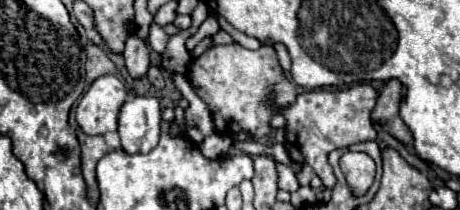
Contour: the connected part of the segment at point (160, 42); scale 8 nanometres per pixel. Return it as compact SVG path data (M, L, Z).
M150 24L148 44L150 44L152 50L156 50L158 54L162 54L164 48L166 48L166 44L168 44L168 38L170 38L170 36L162 30L162 26L158 26L158 24Z

